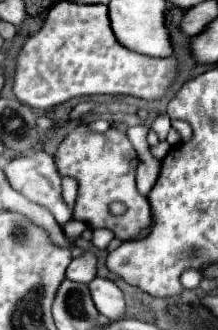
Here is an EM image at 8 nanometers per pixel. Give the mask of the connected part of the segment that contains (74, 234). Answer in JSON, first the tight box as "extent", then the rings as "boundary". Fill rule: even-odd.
{"extent":[64,220,87,239],"boundary":[[[70,220],[64,226],[64,233],[68,238],[76,239],[87,229],[87,224],[77,220]]]}

